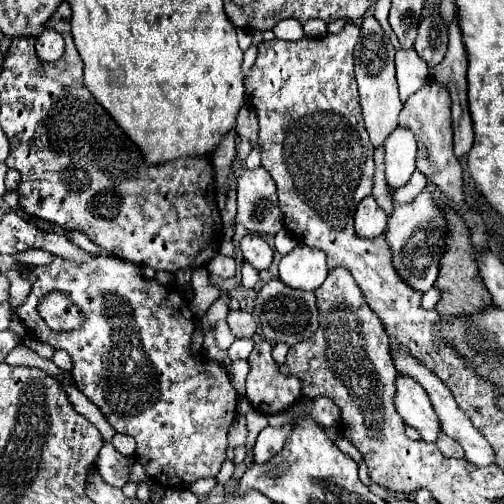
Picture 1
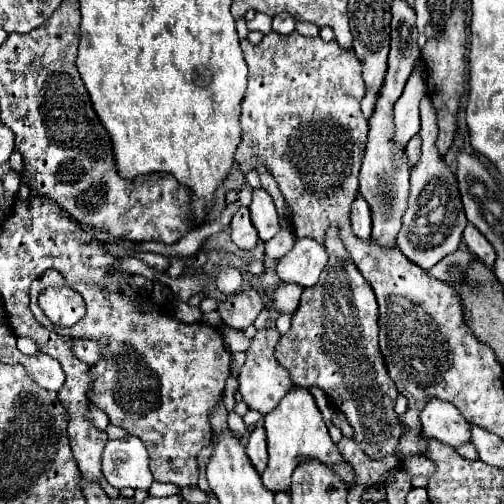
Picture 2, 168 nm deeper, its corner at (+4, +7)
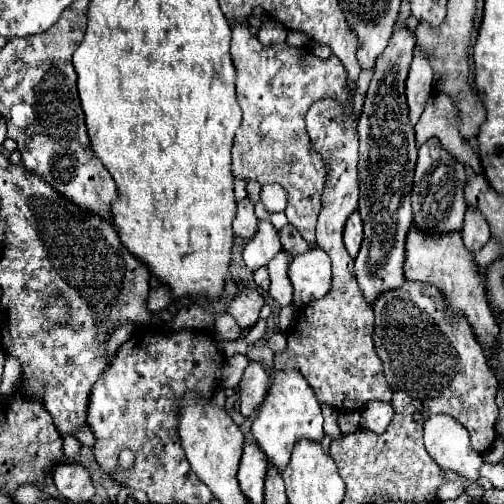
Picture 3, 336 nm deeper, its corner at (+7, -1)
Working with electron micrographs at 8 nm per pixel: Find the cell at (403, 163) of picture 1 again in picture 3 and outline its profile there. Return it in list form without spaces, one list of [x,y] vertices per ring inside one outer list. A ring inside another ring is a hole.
[[[415,48],[415,58],[407,76],[407,104],[411,124],[417,124],[431,92],[433,92],[433,70],[425,58],[425,52]]]

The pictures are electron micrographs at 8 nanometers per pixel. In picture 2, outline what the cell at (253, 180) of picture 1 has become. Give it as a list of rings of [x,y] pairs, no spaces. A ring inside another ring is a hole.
[[[256,190],[252,194],[250,214],[252,214],[252,224],[258,230],[262,242],[268,242],[270,238],[276,236],[276,232],[280,230],[280,222],[278,222],[274,200],[266,190]]]

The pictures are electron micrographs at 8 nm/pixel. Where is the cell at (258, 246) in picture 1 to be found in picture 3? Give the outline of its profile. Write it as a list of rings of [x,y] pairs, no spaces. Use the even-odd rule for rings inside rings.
[[[245,198],[243,202],[239,202],[239,208],[237,208],[237,216],[233,220],[233,232],[237,238],[241,240],[251,240],[253,234],[257,230],[257,216],[253,212],[253,204]]]

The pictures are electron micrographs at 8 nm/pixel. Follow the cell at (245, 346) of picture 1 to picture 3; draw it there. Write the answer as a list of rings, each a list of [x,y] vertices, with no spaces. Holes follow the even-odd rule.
[[[257,320],[257,324],[247,332],[245,340],[247,342],[259,342],[265,336],[265,330],[267,330],[267,322],[265,320]]]

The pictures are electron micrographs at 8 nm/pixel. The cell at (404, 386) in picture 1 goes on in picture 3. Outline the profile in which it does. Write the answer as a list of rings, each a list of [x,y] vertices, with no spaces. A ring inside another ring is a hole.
[[[433,414],[425,420],[423,430],[425,448],[443,470],[453,470],[469,480],[479,478],[483,460],[481,454],[471,448],[469,432],[463,424],[447,414]]]

